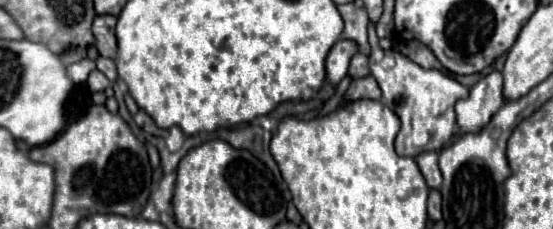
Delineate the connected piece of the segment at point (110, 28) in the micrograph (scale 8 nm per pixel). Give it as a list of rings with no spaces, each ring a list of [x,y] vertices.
[[[96,16],[92,32],[96,38],[96,48],[104,58],[116,58],[116,16]]]

